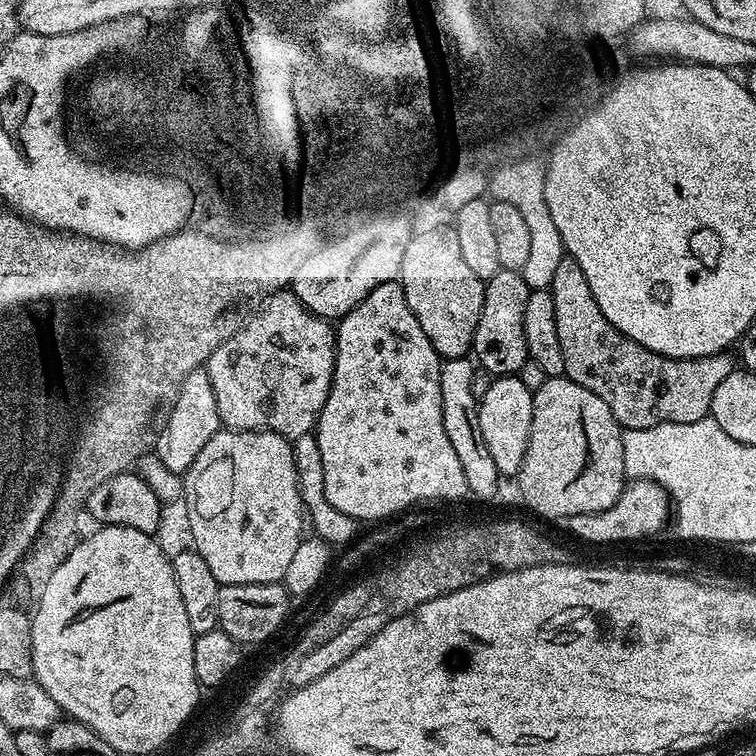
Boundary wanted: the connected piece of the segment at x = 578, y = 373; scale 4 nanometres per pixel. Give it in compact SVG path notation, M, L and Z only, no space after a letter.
M571 258L558 262L550 291L554 298L554 323L558 326L558 343L562 346L564 375L578 382L578 386L586 386L590 394L598 394L598 398L610 406L610 414L614 414L621 429L646 428L658 426L659 423L696 422L711 413L714 390L718 390L718 385L734 370L734 360L732 364L728 352L719 352L706 358L675 360L654 350L646 350L629 336L622 335L604 317L598 302L594 302L594 294L590 294L582 266L578 266L578 262Z

